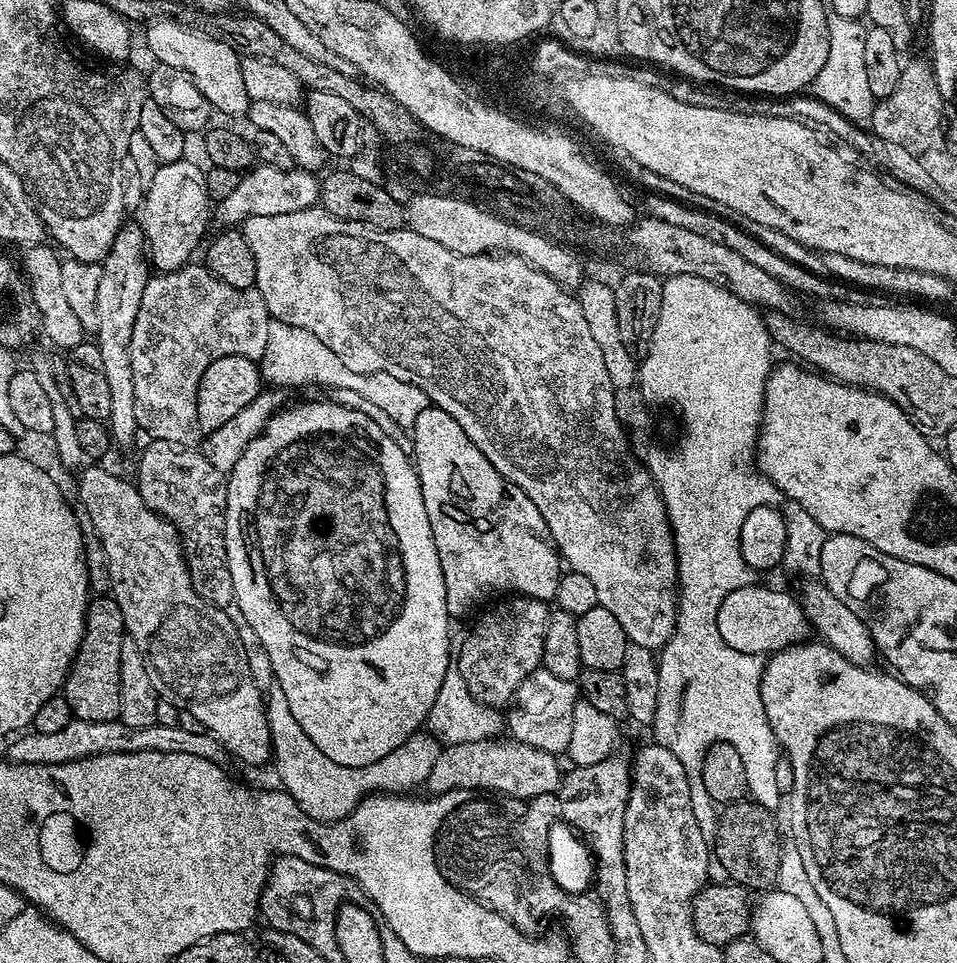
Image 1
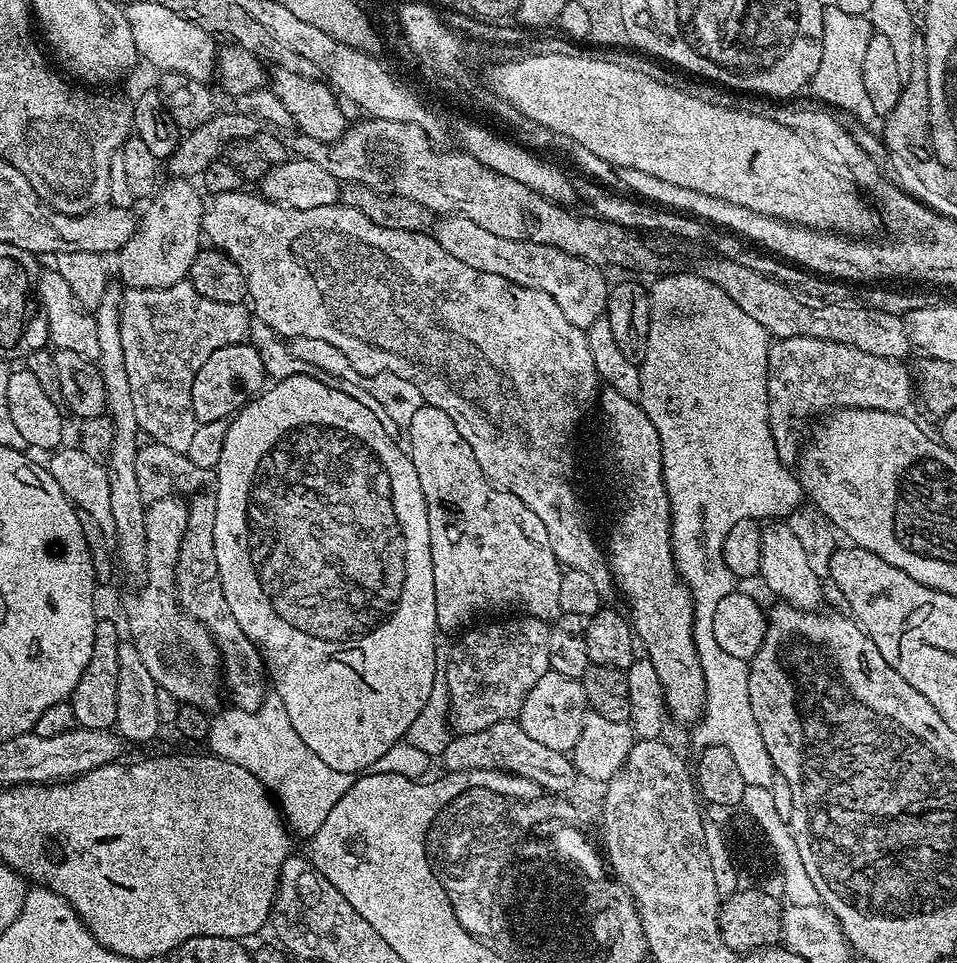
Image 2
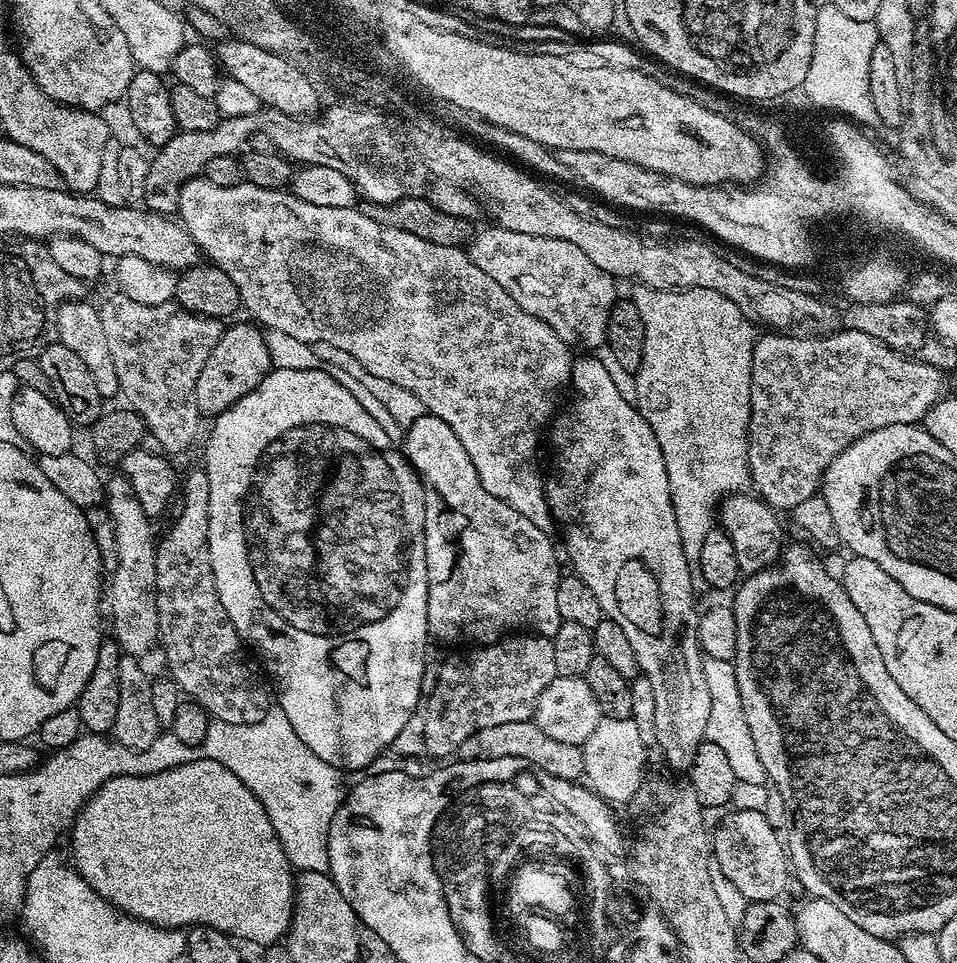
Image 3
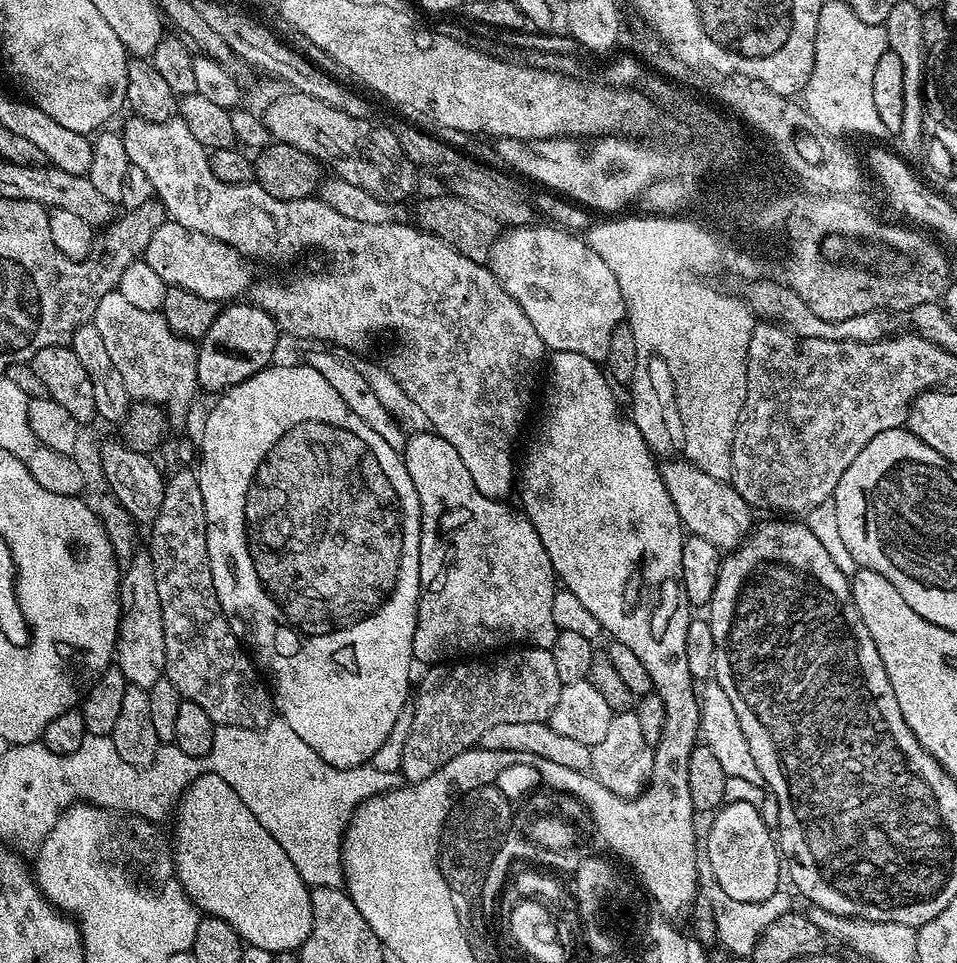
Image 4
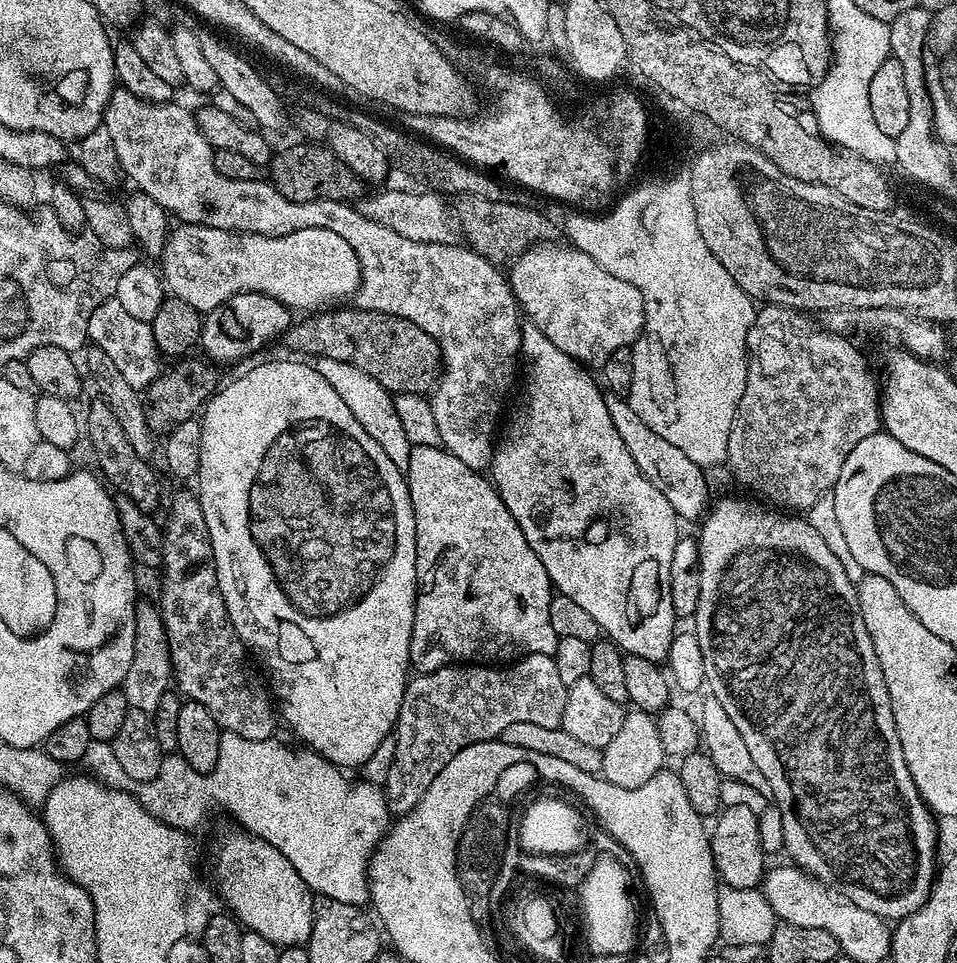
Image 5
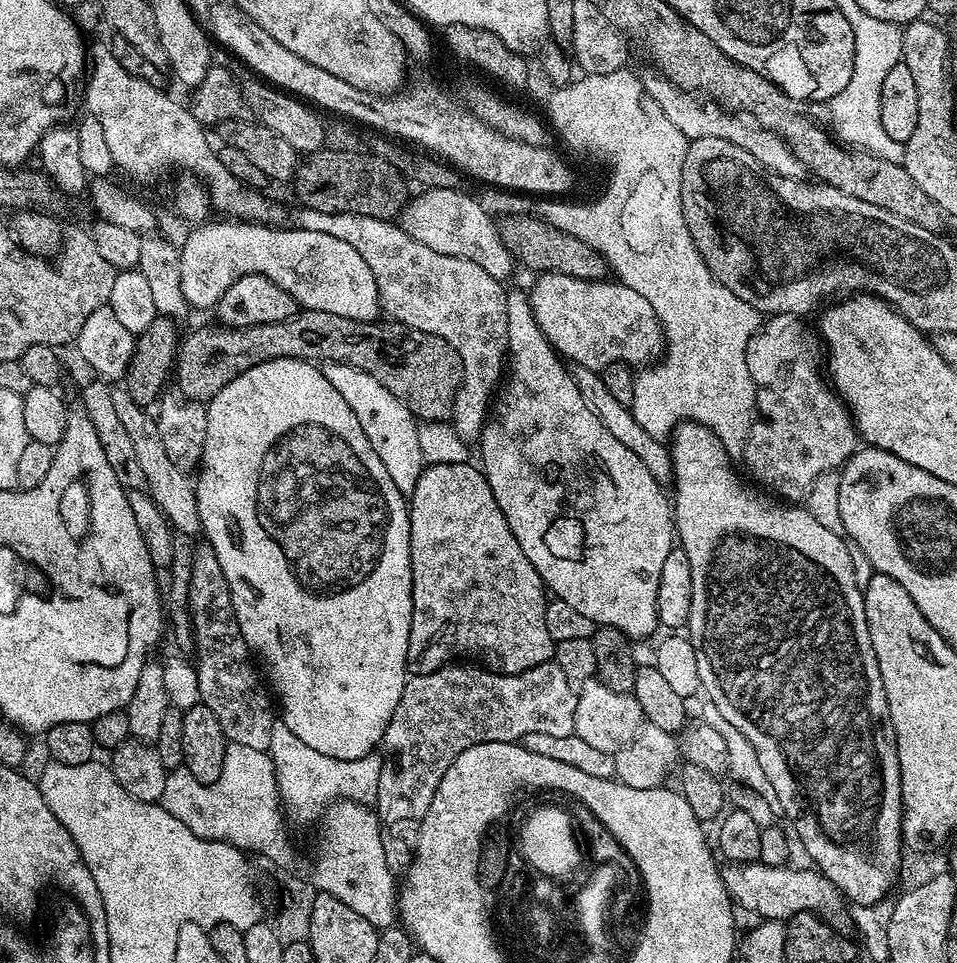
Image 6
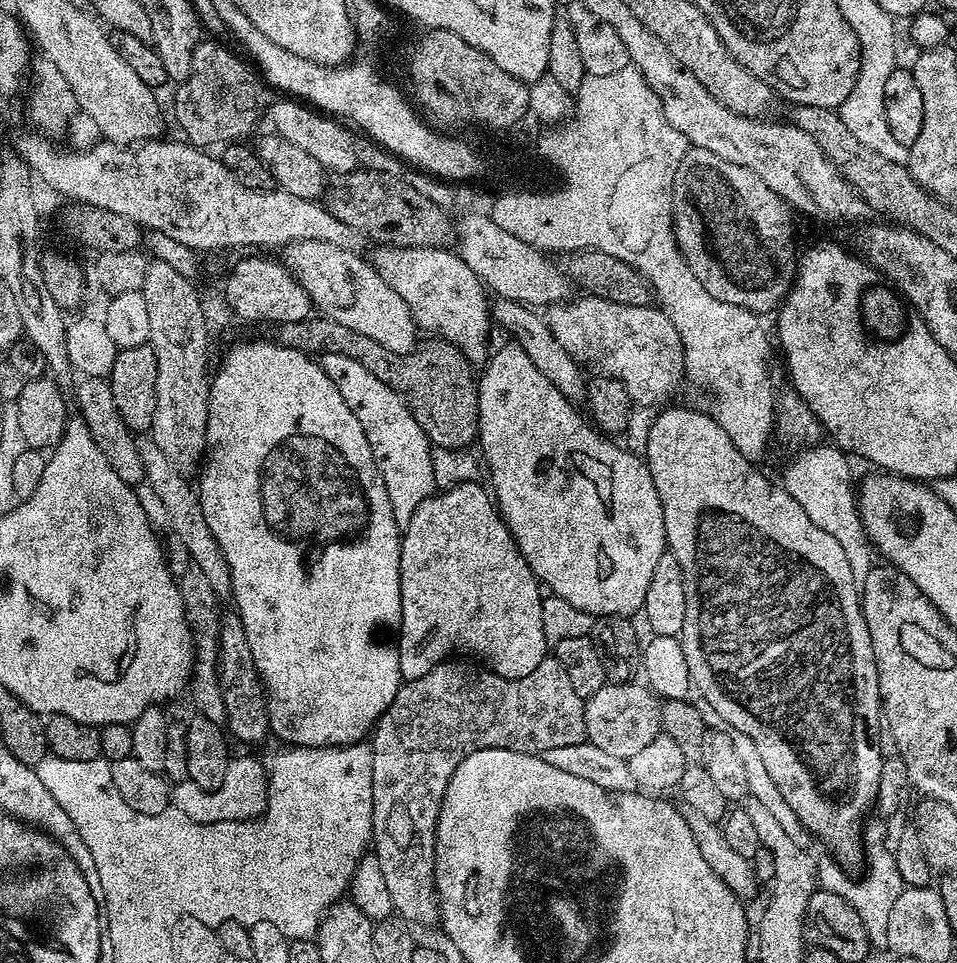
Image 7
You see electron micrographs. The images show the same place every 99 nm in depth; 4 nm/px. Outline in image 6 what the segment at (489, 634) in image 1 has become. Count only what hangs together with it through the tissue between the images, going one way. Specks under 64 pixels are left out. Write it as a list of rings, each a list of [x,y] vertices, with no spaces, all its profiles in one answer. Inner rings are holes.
[[[453,662],[433,672],[409,675],[404,680],[402,698],[398,698],[394,714],[390,714],[382,741],[384,765],[382,775],[378,778],[378,794],[374,805],[376,815],[384,822],[423,820],[430,810],[430,802],[434,802],[434,790],[438,790],[442,774],[446,774],[454,758],[458,758],[458,754],[470,746],[486,742],[520,742],[526,734],[555,734],[558,738],[573,735],[576,694],[577,689],[566,678],[566,674],[562,674],[562,666],[554,662],[509,676],[483,666],[469,666],[464,662]]]

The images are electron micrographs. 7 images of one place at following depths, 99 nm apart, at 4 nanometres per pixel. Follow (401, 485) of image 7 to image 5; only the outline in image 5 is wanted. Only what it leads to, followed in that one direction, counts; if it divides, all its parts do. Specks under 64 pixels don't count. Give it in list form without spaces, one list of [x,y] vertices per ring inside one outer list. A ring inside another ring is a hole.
[[[315,357],[314,372],[315,375],[326,378],[326,382],[330,382],[330,386],[337,392],[338,398],[342,398],[342,402],[346,402],[350,414],[354,414],[354,418],[358,418],[362,430],[366,430],[366,434],[370,434],[370,438],[374,438],[374,442],[378,442],[378,446],[382,446],[382,450],[386,450],[390,462],[394,462],[394,466],[398,466],[401,470],[407,469],[414,445],[406,438],[406,430],[402,426],[402,418],[398,418],[393,393],[387,392],[381,384],[374,382],[374,378],[370,378],[370,374],[358,370],[358,366],[354,366],[350,362],[338,362],[335,358]]]

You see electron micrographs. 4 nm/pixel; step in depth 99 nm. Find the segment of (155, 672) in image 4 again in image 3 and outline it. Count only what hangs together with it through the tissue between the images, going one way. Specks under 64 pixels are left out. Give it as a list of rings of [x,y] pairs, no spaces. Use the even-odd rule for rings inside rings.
[[[123,474],[107,477],[106,480],[106,507],[110,518],[114,522],[114,534],[118,545],[118,566],[110,573],[108,586],[106,584],[106,604],[112,607],[112,632],[123,655],[144,658],[144,655],[153,647],[157,647],[160,638],[160,627],[158,626],[158,602],[156,601],[156,583],[158,574],[155,570],[156,547],[158,543],[158,532],[152,529],[153,517],[142,510],[142,502],[132,489],[129,477]]]

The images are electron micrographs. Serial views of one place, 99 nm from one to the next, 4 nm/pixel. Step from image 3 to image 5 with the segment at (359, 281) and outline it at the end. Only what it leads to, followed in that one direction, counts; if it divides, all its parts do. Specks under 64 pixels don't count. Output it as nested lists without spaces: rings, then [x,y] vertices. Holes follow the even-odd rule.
[[[117,87],[113,91],[104,108],[102,127],[114,141],[114,150],[118,150],[121,173],[127,179],[129,176],[154,203],[173,212],[177,216],[175,219],[185,224],[201,224],[231,232],[253,232],[263,236],[281,236],[294,234],[294,230],[321,228],[334,230],[334,234],[346,238],[360,263],[360,289],[354,297],[355,307],[406,318],[414,322],[414,326],[422,326],[422,330],[438,342],[442,371],[430,393],[430,403],[441,445],[454,454],[454,458],[466,462],[466,466],[474,470],[487,469],[492,463],[496,415],[504,408],[504,399],[512,388],[512,375],[516,372],[520,355],[522,316],[507,275],[467,246],[410,242],[410,238],[402,238],[402,234],[394,234],[394,230],[386,230],[386,226],[362,218],[360,211],[351,203],[342,200],[290,202],[290,198],[278,194],[267,179],[222,178],[222,174],[214,170],[214,150],[206,138],[202,138],[195,115],[176,103],[148,104],[142,98],[134,98],[134,94],[124,88]]]

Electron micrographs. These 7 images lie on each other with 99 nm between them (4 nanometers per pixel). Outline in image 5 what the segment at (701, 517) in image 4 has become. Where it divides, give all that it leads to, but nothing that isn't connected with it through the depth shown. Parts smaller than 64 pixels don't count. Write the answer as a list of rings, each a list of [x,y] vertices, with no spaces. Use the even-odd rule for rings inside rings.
[[[604,392],[604,401],[606,410],[610,410],[610,419],[614,422],[614,430],[618,430],[622,437],[626,450],[630,450],[630,458],[638,462],[638,470],[646,477],[650,478],[650,483],[666,497],[666,502],[674,506],[677,517],[681,521],[696,520],[699,521],[705,515],[708,500],[708,480],[705,469],[700,468],[678,446],[673,446],[671,442],[666,442],[666,438],[654,434],[638,414],[634,414],[634,406],[623,396],[616,395],[615,392]]]

